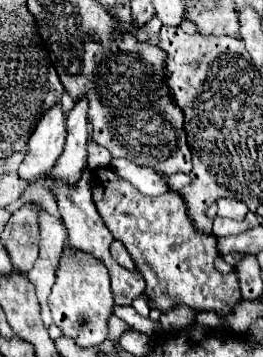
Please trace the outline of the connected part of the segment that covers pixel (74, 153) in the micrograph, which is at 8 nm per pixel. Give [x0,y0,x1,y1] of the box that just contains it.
[52,95,88,185]

